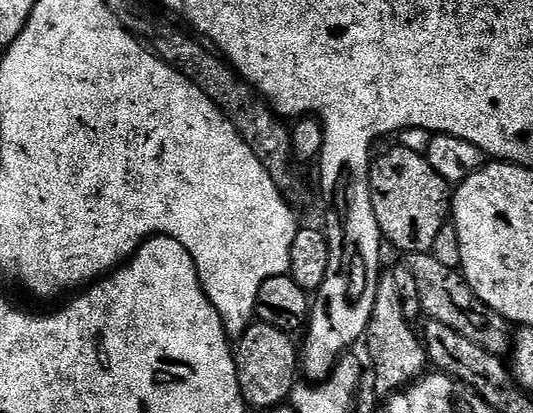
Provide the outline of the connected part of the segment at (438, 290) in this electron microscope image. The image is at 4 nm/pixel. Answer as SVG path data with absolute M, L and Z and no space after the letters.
M413 253L409 257L408 267L416 278L422 312L427 319L450 326L452 330L456 330L456 334L462 334L464 338L468 338L468 342L474 342L493 356L502 356L511 351L511 325L474 293L459 269L441 265L433 253Z

